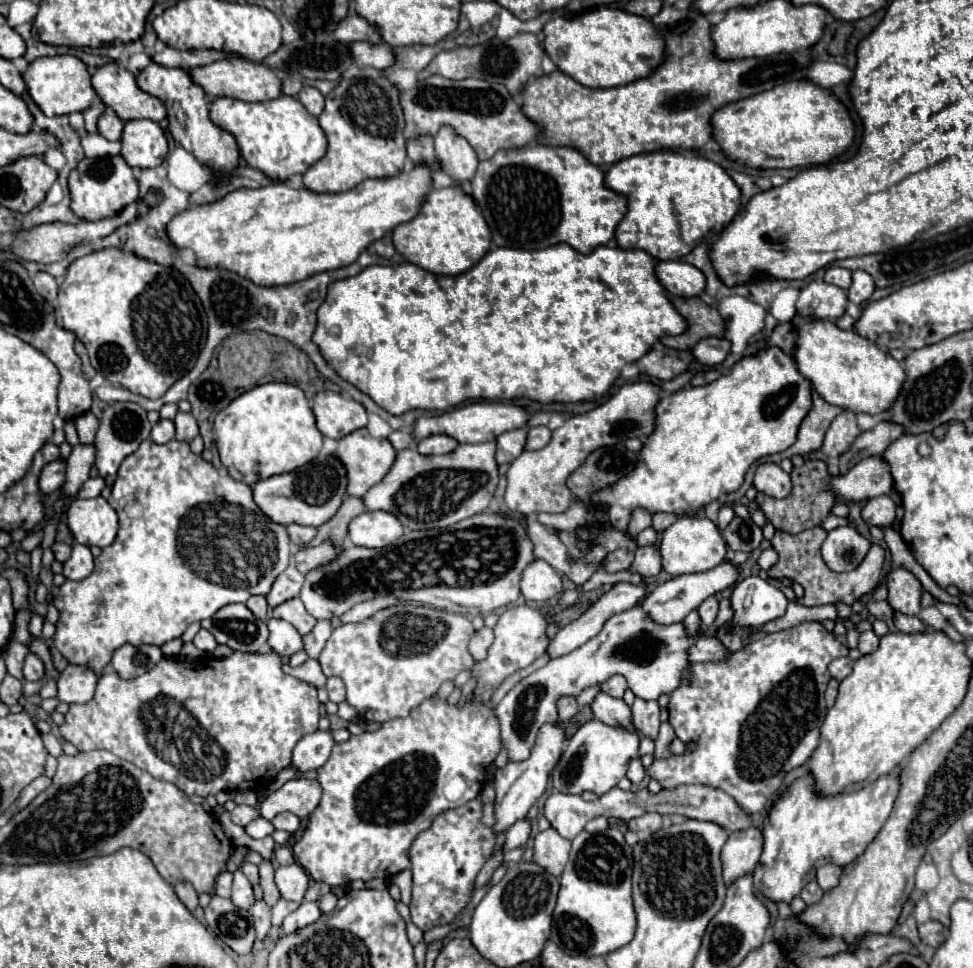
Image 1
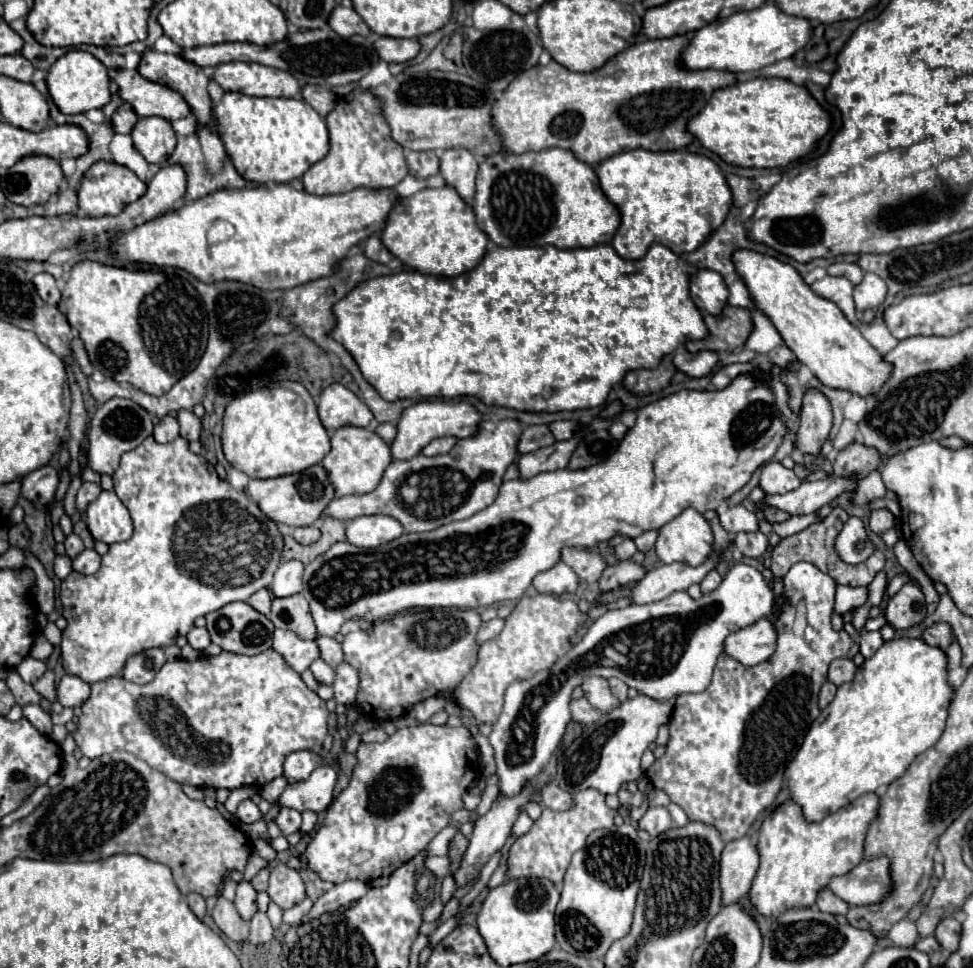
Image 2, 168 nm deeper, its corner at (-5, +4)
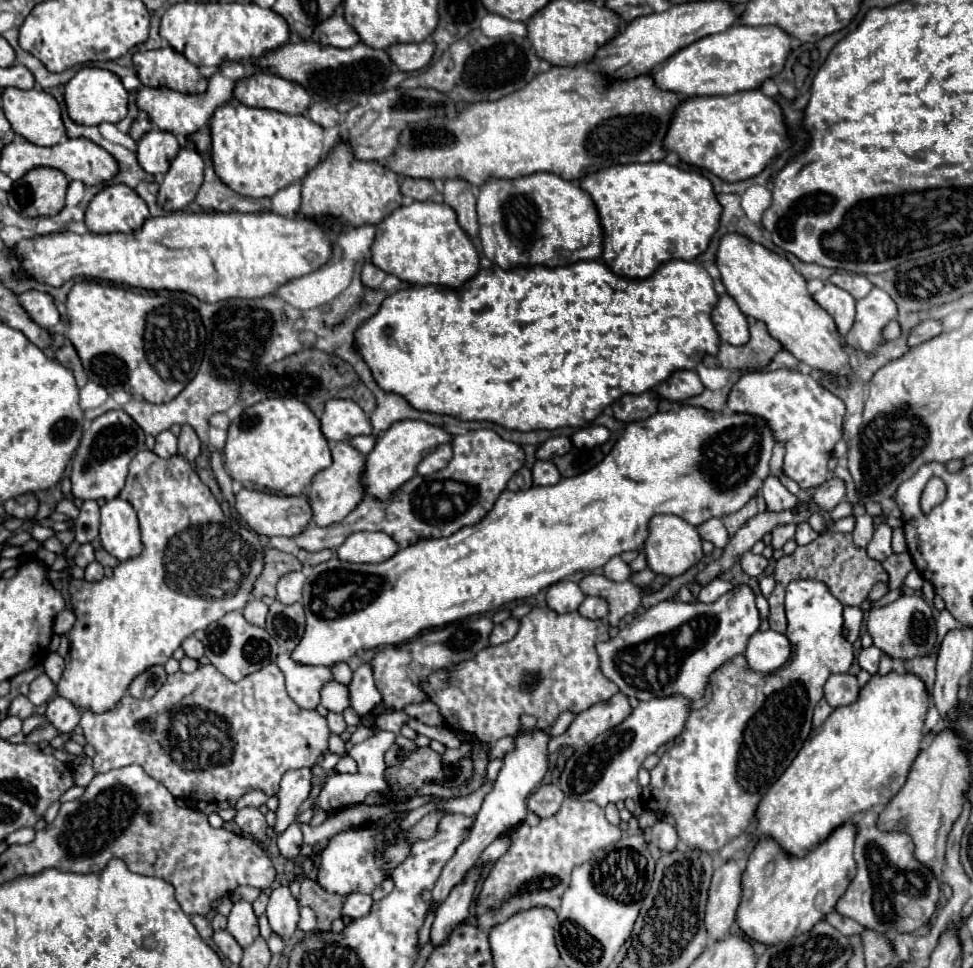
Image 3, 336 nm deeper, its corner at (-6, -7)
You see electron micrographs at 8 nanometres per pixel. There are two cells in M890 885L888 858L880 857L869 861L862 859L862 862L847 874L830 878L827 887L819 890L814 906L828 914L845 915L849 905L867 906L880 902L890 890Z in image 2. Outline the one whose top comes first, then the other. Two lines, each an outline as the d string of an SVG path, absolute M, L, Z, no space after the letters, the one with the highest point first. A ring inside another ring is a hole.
M888 858L864 860L847 874L830 878L827 887L848 905L867 906L883 900L890 890Z
M828 887L821 888L817 895L817 900L814 905L819 908L822 912L827 912L832 915L845 915L848 911L848 904L841 900L830 890Z

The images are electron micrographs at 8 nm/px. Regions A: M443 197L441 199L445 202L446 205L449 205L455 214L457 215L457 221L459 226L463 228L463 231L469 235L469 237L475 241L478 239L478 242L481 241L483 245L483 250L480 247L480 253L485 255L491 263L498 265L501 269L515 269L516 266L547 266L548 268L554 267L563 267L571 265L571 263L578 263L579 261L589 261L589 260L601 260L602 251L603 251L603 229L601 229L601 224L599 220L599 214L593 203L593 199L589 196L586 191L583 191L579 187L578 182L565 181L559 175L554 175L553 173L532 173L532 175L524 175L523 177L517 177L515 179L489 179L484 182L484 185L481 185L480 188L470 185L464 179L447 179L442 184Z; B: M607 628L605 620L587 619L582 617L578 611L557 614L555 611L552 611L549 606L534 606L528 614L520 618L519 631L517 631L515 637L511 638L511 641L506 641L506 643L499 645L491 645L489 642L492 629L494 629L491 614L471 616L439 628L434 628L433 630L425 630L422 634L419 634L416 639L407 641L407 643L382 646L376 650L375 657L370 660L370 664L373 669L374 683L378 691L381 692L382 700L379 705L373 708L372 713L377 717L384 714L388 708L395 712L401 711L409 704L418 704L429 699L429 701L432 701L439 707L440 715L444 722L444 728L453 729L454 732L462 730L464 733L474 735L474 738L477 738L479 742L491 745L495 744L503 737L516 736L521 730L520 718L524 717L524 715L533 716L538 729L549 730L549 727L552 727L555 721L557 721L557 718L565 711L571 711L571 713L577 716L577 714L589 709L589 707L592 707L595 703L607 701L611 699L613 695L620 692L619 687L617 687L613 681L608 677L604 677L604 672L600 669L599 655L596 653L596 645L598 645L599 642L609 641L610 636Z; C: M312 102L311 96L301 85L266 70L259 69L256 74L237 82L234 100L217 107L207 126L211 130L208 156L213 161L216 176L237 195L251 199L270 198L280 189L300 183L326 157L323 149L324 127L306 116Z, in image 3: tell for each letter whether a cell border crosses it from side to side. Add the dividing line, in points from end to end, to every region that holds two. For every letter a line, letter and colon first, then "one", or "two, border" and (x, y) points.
A: two, border (478, 188), (475, 201), (479, 228), (478, 238)
B: two, border (490, 644), (484, 646), (469, 658), (431, 672), (418, 684), (428, 698)
C: two, border (234, 100), (239, 100), (249, 106), (270, 108), (289, 114), (305, 115)

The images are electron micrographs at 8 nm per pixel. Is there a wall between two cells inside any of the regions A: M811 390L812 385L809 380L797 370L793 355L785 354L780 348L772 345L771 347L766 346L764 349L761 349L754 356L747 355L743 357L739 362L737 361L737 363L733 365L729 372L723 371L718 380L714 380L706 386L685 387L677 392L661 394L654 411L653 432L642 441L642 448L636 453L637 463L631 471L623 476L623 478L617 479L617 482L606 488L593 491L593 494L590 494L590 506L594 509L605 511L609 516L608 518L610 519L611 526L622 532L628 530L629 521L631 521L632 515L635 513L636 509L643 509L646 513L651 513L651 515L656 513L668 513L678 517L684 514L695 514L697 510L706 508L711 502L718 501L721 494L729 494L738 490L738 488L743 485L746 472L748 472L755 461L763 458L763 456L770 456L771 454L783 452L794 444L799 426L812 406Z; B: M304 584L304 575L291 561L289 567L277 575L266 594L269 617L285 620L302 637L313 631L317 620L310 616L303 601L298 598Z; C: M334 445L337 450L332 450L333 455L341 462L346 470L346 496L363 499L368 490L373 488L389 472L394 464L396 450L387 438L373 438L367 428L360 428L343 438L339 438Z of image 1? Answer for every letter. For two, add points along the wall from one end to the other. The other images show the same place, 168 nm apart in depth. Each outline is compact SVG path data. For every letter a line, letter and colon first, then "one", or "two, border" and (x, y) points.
A: one
B: two, border (297, 597), (286, 599), (269, 609)
C: one

